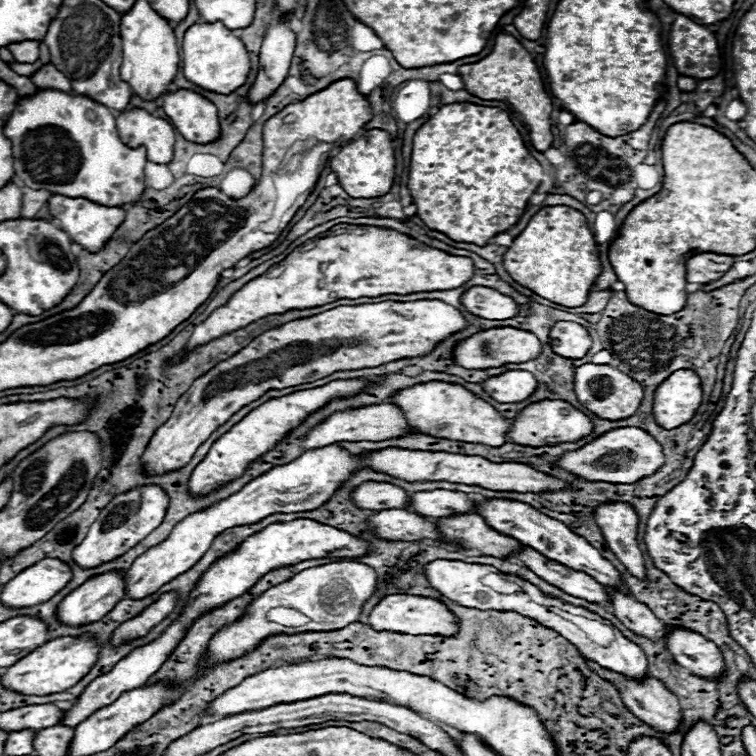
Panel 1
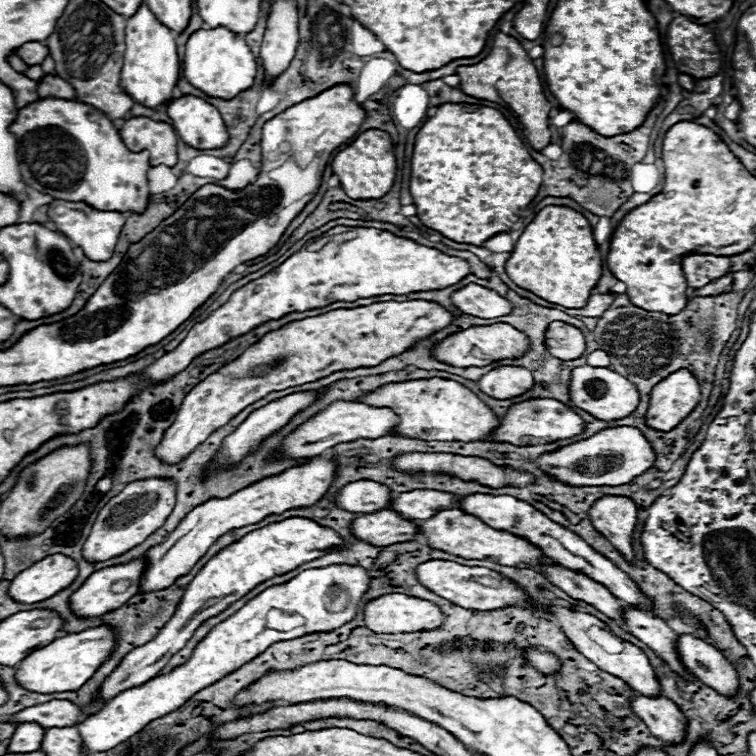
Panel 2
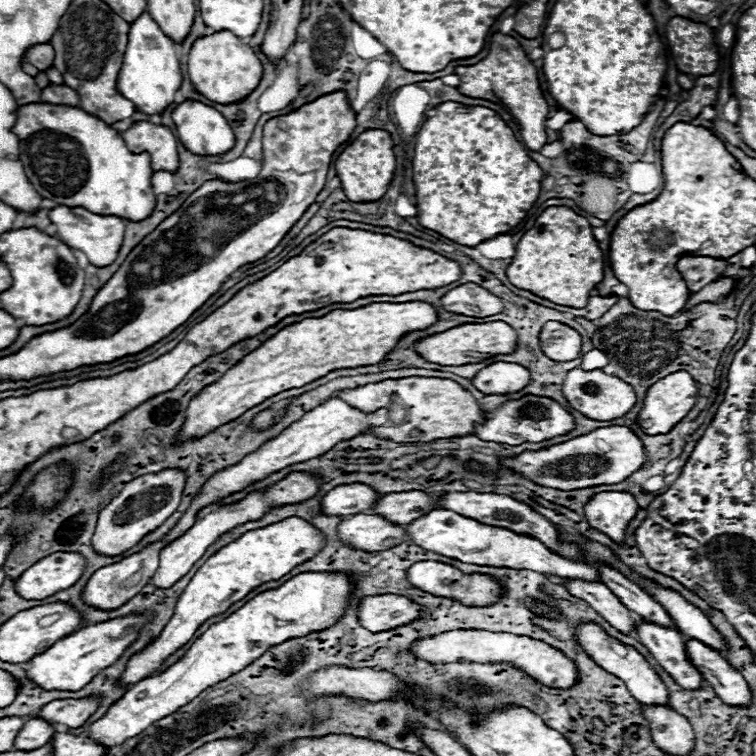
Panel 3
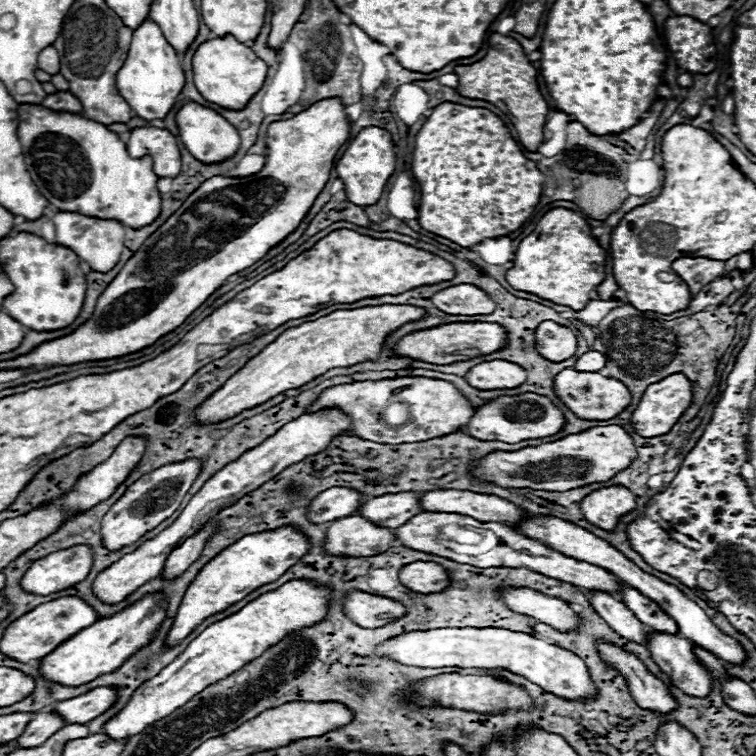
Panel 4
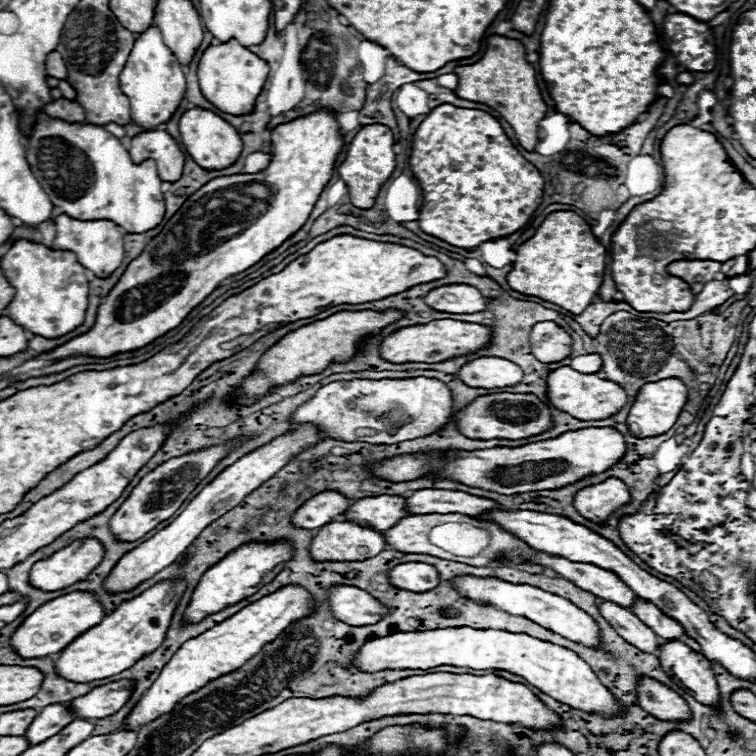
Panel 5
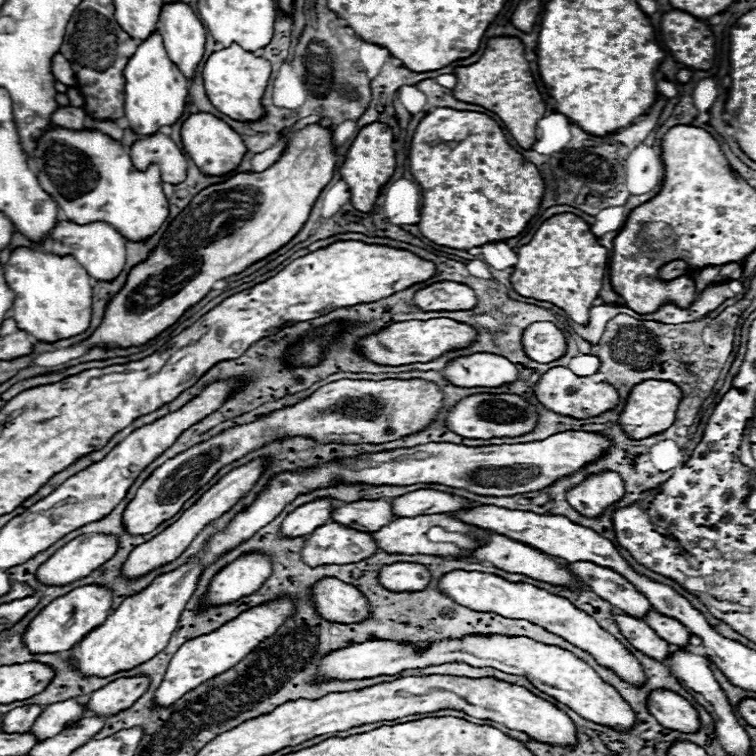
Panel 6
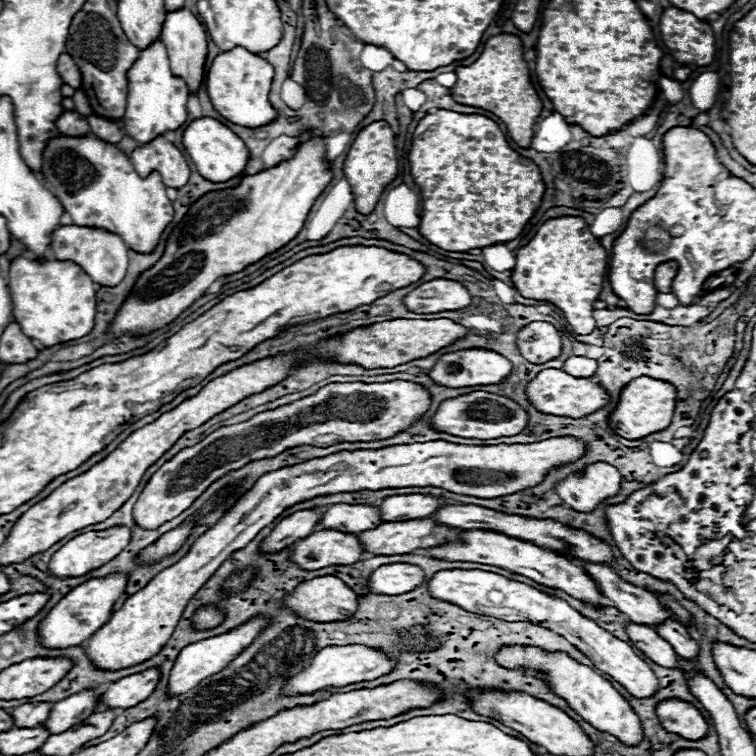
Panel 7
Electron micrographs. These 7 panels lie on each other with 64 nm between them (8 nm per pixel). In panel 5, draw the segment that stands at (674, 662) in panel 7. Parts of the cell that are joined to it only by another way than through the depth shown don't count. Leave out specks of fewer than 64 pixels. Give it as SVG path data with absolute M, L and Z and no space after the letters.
M600 600L600 614L612 624L612 628L616 628L616 632L626 642L630 642L642 652L656 654L660 644L664 644L664 640L658 638L644 622L640 622L634 612L628 612L626 608L620 608L618 604Z

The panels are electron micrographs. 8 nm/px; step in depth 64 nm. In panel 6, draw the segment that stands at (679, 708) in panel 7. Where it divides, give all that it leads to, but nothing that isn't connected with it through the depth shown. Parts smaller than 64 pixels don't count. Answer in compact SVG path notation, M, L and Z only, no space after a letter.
M656 690L650 694L648 710L656 720L670 730L678 732L698 732L700 730L700 716L696 708L684 700L682 696L668 692L668 690Z

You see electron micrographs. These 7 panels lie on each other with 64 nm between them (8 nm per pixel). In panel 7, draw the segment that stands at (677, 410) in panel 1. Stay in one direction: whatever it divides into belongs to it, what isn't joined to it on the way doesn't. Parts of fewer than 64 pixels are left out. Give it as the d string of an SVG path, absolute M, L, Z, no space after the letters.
M640 376L640 378L630 380L620 390L616 408L608 416L608 424L618 436L624 436L628 440L638 440L648 434L654 434L658 430L664 430L672 422L674 406L676 406L676 388L670 382Z

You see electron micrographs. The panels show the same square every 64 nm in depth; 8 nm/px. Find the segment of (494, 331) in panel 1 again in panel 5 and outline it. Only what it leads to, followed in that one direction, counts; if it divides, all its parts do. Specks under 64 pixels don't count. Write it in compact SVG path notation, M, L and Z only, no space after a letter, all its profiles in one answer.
M432 320L426 324L414 324L404 326L388 336L382 338L378 352L386 362L392 364L404 364L404 362L444 362L452 356L470 354L478 348L484 348L484 344L490 344L490 326L470 324L470 322L458 322L458 320Z

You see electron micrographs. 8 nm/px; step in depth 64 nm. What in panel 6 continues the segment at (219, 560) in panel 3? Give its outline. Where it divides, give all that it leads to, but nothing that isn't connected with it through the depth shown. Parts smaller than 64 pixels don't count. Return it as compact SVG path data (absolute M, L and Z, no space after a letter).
M246 554L226 566L208 588L206 600L210 604L228 604L228 600L240 600L248 592L256 592L270 576L270 558L260 554Z

